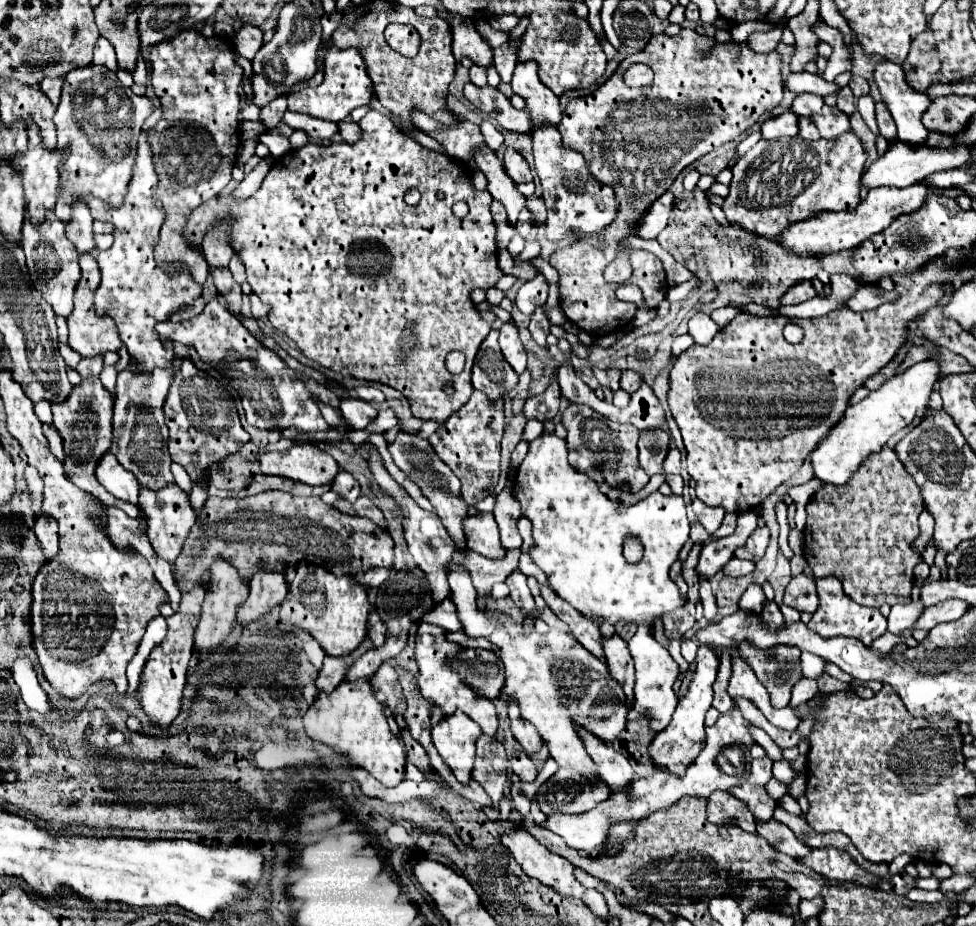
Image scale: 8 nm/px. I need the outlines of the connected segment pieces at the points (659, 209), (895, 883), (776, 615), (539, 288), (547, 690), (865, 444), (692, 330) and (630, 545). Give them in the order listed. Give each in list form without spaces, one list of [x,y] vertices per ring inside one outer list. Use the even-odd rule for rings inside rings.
[[[667,191],[663,196],[659,196],[651,208],[645,212],[645,216],[639,220],[639,226],[635,230],[635,236],[639,238],[657,238],[657,234],[667,226],[667,218],[669,212],[673,210],[675,198],[670,191]]]
[[[906,873],[896,874],[893,876],[889,883],[891,884],[894,892],[897,895],[906,896],[907,892],[916,886],[915,879]]]
[[[767,602],[765,610],[761,612],[761,618],[765,618],[765,622],[769,622],[769,626],[783,626],[783,614],[779,610],[779,606],[775,602]]]
[[[537,274],[533,280],[529,280],[519,289],[517,298],[515,298],[515,306],[523,312],[523,314],[533,314],[535,308],[543,306],[548,298],[549,284],[545,282],[545,278],[541,274]]]
[[[451,560],[445,564],[445,570],[451,588],[451,600],[457,608],[463,632],[473,638],[479,636],[489,638],[489,642],[497,646],[495,656],[505,664],[505,686],[501,690],[501,696],[519,704],[521,718],[537,728],[539,736],[545,740],[549,748],[549,756],[559,766],[575,770],[583,782],[595,786],[595,782],[599,780],[599,772],[595,762],[589,758],[583,740],[575,732],[575,726],[585,728],[605,744],[613,744],[613,740],[625,728],[629,712],[625,710],[625,696],[621,694],[621,686],[617,686],[617,682],[613,682],[613,678],[609,676],[605,660],[595,658],[575,640],[563,646],[561,642],[559,644],[555,642],[553,634],[537,634],[537,632],[525,634],[523,624],[515,622],[511,616],[491,608],[479,608],[477,590],[465,566]],[[557,662],[563,662],[565,672],[555,668]],[[571,674],[573,676],[587,674],[585,694],[577,700],[565,696],[561,690],[565,678]]]
[[[923,360],[907,368],[901,376],[889,378],[879,390],[869,392],[869,396],[859,404],[849,406],[845,410],[847,414],[831,428],[829,438],[825,438],[813,452],[815,476],[821,482],[845,484],[853,476],[853,472],[861,466],[867,454],[879,452],[887,444],[887,440],[901,428],[909,426],[915,416],[925,416],[929,396],[937,380],[939,380],[939,362]]]
[[[703,312],[695,314],[689,320],[689,334],[695,338],[697,344],[709,344],[717,332],[719,332],[719,326]]]
[[[627,536],[623,544],[623,556],[627,562],[639,562],[643,556],[643,546],[635,536]]]

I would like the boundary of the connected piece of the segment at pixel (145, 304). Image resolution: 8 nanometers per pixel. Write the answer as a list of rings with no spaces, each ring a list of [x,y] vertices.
[[[145,132],[139,138],[135,170],[137,174],[133,174],[133,180],[129,184],[125,206],[113,208],[105,206],[105,202],[97,202],[97,198],[89,200],[89,210],[93,218],[107,220],[115,226],[113,246],[97,254],[97,264],[103,278],[95,294],[95,308],[99,316],[111,316],[115,320],[121,340],[129,352],[129,362],[135,362],[131,370],[149,376],[155,368],[167,368],[175,360],[173,344],[171,342],[163,344],[159,340],[155,326],[167,320],[181,306],[191,304],[197,296],[201,296],[201,286],[193,282],[186,268],[177,274],[167,275],[153,260],[153,246],[157,244],[165,212],[153,200],[153,192],[157,186],[157,172],[151,162],[151,148],[147,144]]]

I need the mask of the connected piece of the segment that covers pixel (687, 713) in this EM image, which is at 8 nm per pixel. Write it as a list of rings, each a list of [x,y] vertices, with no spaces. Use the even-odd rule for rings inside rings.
[[[701,646],[699,654],[697,654],[697,670],[693,672],[693,680],[689,684],[687,696],[683,696],[679,700],[671,726],[667,726],[661,734],[657,734],[653,738],[653,742],[649,744],[649,758],[657,768],[665,768],[675,776],[683,776],[685,768],[693,762],[693,758],[697,758],[699,750],[703,748],[703,738],[705,738],[703,720],[705,720],[705,712],[709,710],[711,700],[713,700],[711,684],[715,682],[717,668],[719,668],[719,660],[713,654],[713,650],[709,646]]]

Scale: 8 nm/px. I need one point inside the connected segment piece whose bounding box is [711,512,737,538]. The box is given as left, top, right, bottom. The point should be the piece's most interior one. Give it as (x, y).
(727, 527)

